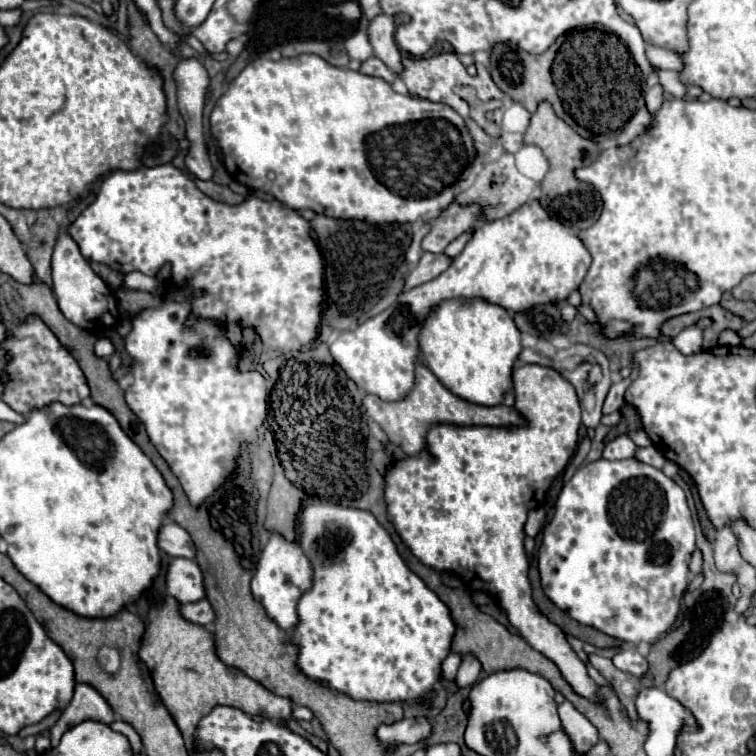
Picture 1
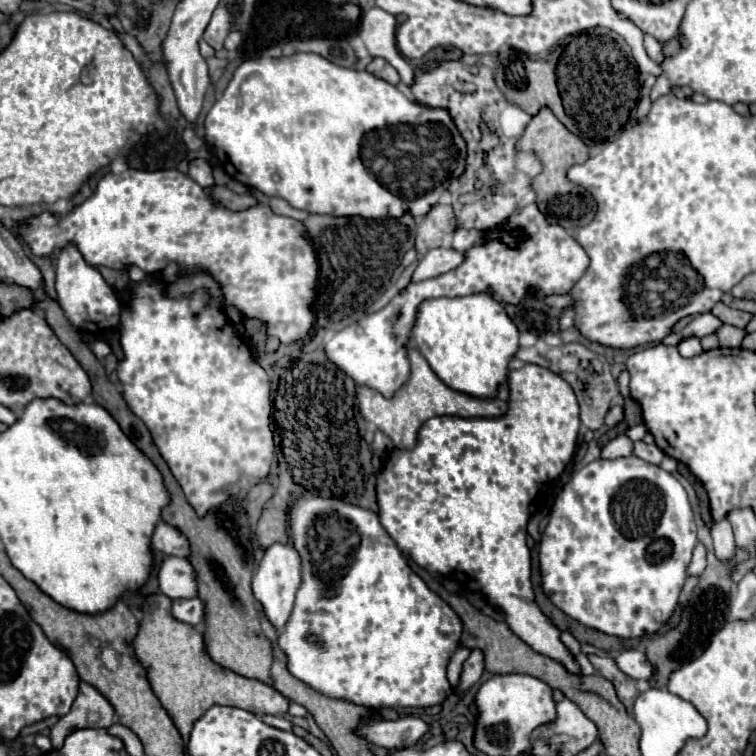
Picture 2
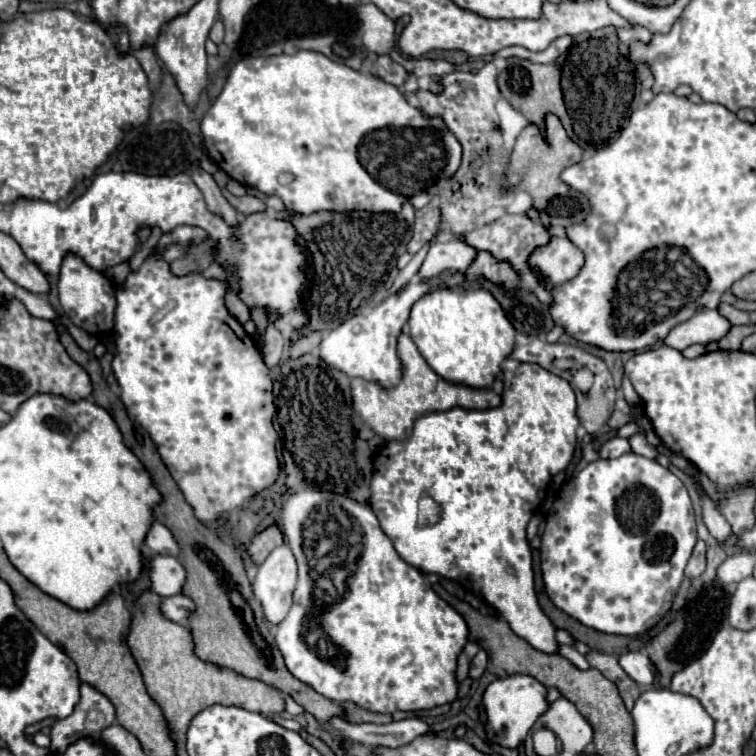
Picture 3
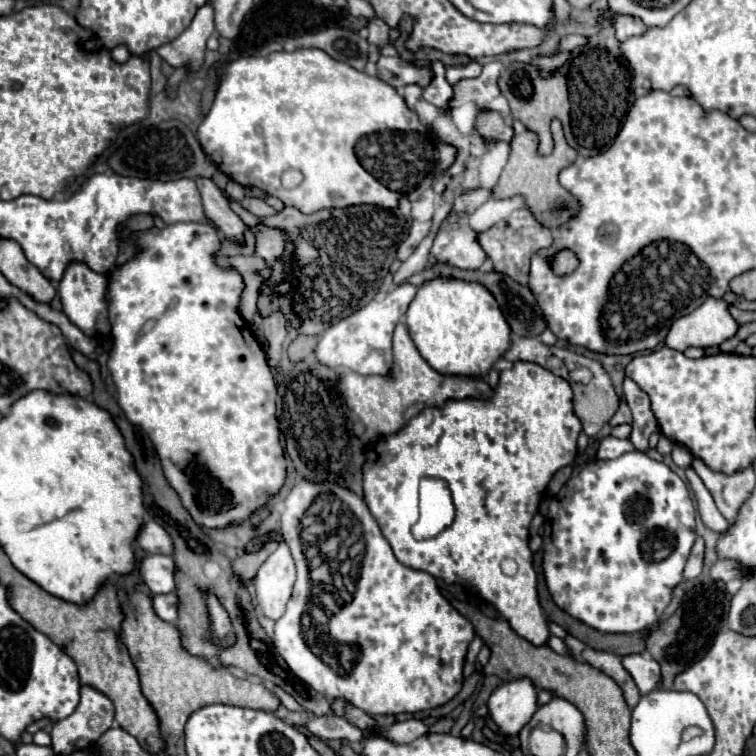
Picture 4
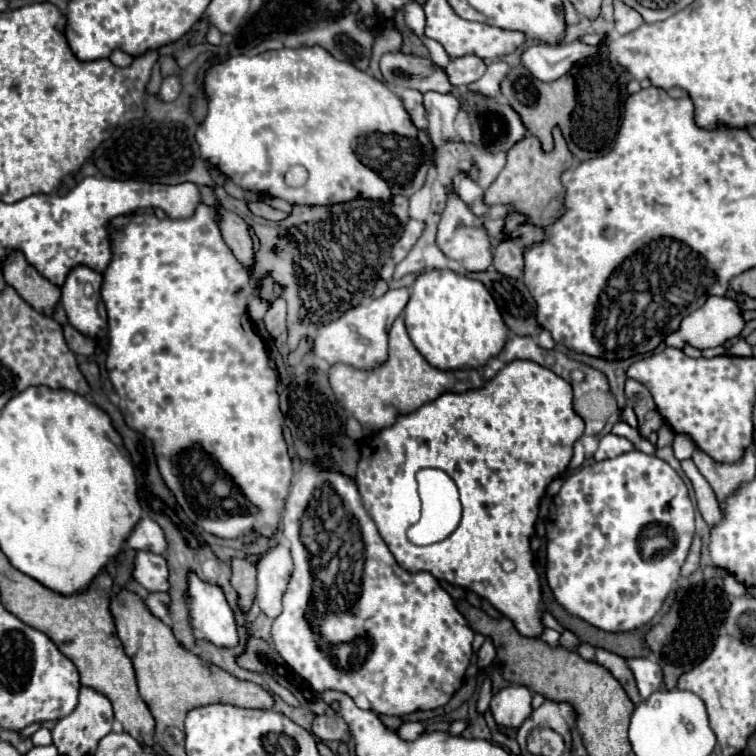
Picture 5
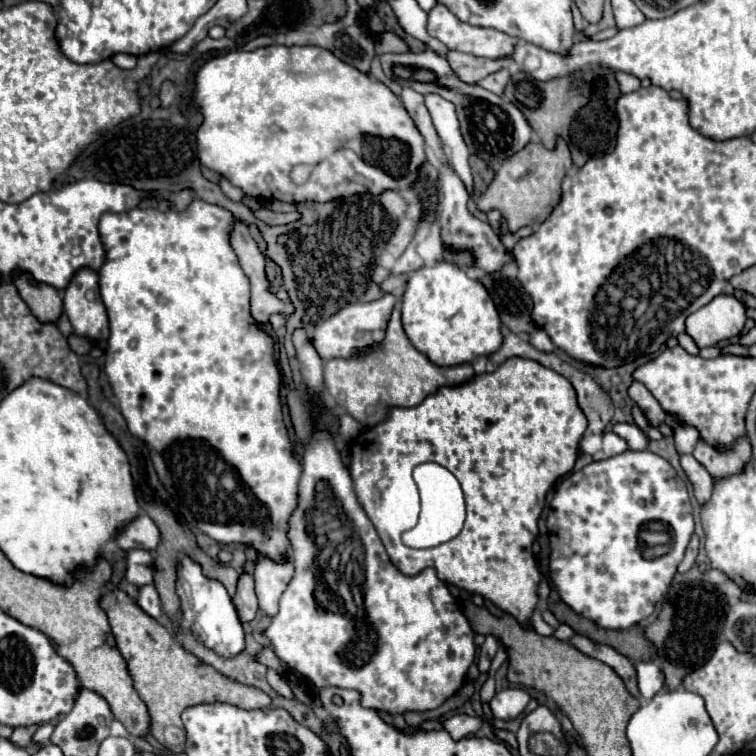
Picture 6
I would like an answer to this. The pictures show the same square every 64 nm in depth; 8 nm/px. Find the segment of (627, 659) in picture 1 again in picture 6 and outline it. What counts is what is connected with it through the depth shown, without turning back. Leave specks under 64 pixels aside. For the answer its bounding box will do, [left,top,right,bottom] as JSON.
[638,662,664,700]

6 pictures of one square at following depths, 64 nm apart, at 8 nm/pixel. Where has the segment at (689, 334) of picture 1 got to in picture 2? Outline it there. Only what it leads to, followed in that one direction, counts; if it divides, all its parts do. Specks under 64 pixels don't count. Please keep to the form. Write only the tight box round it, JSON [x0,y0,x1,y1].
[678,338,704,358]

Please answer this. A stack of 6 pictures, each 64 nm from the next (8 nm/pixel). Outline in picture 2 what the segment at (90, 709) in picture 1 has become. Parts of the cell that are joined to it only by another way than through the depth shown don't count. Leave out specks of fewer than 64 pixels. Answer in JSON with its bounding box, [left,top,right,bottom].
[50,682,112,750]

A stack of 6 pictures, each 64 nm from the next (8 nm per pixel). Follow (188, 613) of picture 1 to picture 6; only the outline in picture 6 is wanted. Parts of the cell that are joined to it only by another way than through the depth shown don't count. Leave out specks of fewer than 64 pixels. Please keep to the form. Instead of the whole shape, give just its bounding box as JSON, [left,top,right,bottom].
[136,584,162,620]

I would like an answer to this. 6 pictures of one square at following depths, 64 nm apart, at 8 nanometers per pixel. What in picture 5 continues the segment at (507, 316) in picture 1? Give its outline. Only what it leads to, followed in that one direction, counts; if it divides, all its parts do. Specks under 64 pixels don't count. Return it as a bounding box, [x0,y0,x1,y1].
[404,268,506,370]

